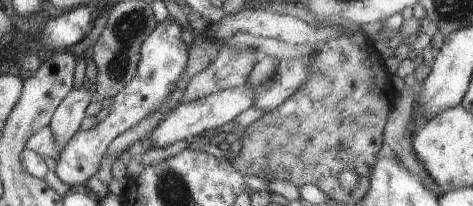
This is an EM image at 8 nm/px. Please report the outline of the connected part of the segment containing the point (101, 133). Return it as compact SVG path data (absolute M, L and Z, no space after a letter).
M167 16L162 22L156 23L150 34L144 38L139 48L134 76L111 98L106 118L97 122L97 126L91 130L76 131L60 150L55 162L55 174L64 184L73 189L83 188L85 182L96 175L101 160L106 156L108 143L154 109L162 107L160 103L172 92L187 61L188 45L182 42L181 33L181 26Z

